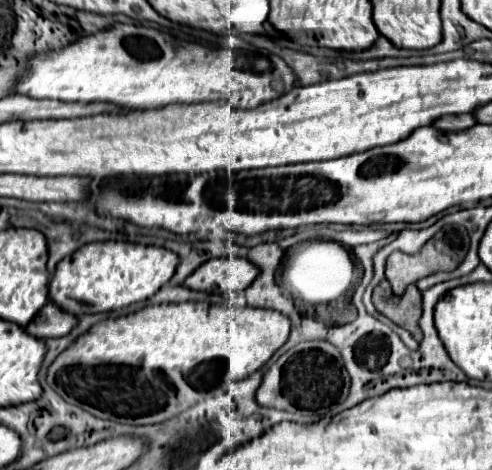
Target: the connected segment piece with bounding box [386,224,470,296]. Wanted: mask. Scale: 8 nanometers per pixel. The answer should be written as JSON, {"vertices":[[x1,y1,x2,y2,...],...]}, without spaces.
{"vertices":[[448,224,448,226,442,226,424,246,420,252,416,254,404,254,404,252,392,252,388,256,388,262,386,262,386,278,392,286,392,292,394,294,402,294,404,288,408,284,414,284,418,282,420,278,432,274,432,272,438,272,438,270,446,270,446,272,452,272,466,256,468,252,468,246,470,246,470,238,468,238,468,232,464,226,458,226,458,224]]}

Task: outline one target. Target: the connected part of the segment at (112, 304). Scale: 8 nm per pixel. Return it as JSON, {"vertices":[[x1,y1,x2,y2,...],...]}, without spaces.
{"vertices":[[114,240,90,242,58,262,48,298,74,316,118,310,156,294,174,276,176,266,178,256,166,248]]}

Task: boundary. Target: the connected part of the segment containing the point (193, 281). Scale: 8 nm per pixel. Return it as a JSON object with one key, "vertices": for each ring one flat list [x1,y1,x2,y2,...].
{"vertices":[[214,258,196,268,186,280,184,286,190,290,204,292,242,292,256,280,258,268,242,258]]}

